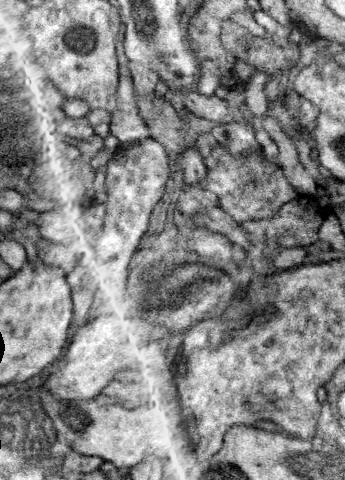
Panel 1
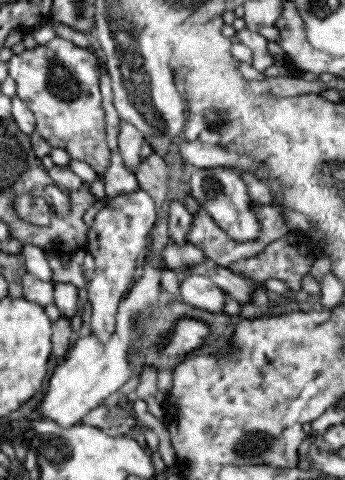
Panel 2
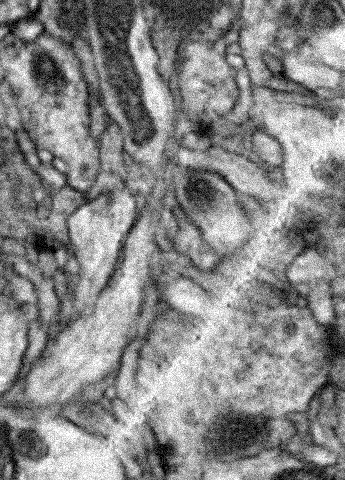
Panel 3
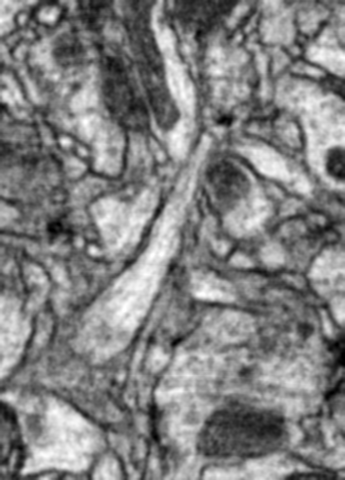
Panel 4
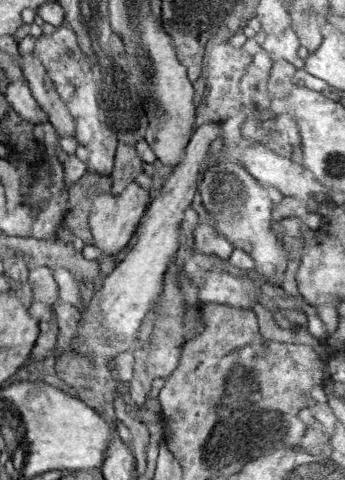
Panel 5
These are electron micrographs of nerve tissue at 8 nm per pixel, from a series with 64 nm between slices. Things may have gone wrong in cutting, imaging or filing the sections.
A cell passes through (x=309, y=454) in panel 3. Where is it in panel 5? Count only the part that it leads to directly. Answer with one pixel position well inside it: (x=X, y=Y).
(x=342, y=440)

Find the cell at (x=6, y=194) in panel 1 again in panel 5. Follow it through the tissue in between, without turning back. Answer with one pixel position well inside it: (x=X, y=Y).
(x=20, y=223)

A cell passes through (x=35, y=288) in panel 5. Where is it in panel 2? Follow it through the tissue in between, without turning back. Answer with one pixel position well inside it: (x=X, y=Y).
(x=36, y=291)

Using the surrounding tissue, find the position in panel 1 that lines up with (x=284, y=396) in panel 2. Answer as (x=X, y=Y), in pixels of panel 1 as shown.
(x=297, y=352)

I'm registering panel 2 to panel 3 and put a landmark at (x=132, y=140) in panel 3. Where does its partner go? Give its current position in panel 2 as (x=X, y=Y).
(x=148, y=142)

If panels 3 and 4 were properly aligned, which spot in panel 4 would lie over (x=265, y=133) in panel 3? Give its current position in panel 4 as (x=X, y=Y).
(x=285, y=117)

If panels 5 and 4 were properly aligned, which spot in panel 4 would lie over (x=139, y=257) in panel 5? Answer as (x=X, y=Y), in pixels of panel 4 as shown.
(x=149, y=258)

